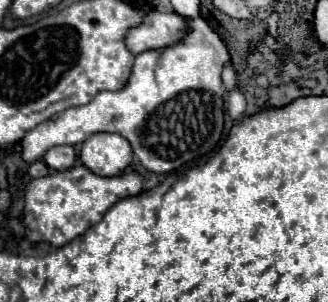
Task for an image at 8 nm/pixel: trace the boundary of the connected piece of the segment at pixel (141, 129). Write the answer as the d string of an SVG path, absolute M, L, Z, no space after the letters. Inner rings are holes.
M184 18L186 36L164 50L146 50L134 58L132 74L124 88L100 92L90 104L68 108L42 122L22 138L22 158L26 162L58 144L80 144L96 132L116 132L124 136L132 152L146 170L164 174L196 158L208 156L222 136L222 68L230 62L222 38L204 18Z

